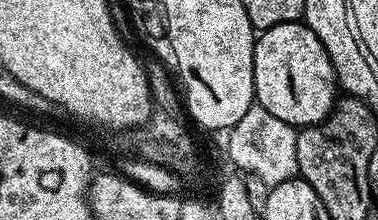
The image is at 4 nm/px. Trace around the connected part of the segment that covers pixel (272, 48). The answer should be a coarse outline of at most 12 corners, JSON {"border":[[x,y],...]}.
{"border":[[301,21],[253,47],[258,106],[318,125],[339,93],[319,35]]}

